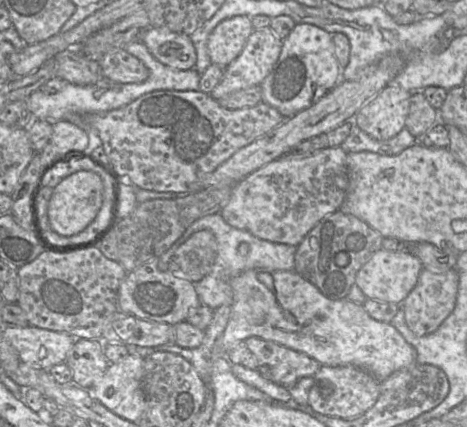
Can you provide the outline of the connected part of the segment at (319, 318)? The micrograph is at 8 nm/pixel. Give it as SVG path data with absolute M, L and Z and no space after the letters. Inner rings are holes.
M250 269L230 281L233 291L231 311L221 339L222 354L250 337L272 341L304 353L324 366L352 365L369 372L383 382L394 372L416 363L415 349L390 323L373 319L363 307L347 298L329 299L307 279L294 271Z

